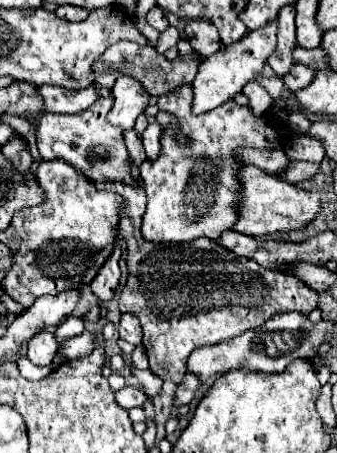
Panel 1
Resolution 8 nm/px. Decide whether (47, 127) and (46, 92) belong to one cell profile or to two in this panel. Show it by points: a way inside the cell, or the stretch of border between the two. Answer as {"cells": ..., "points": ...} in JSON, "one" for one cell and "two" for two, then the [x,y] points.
{"cells":"two","points":[[44,112],[61,114],[81,113],[82,111],[86,111],[86,109],[92,107],[92,105],[94,105],[94,103],[97,103],[101,98]]}

